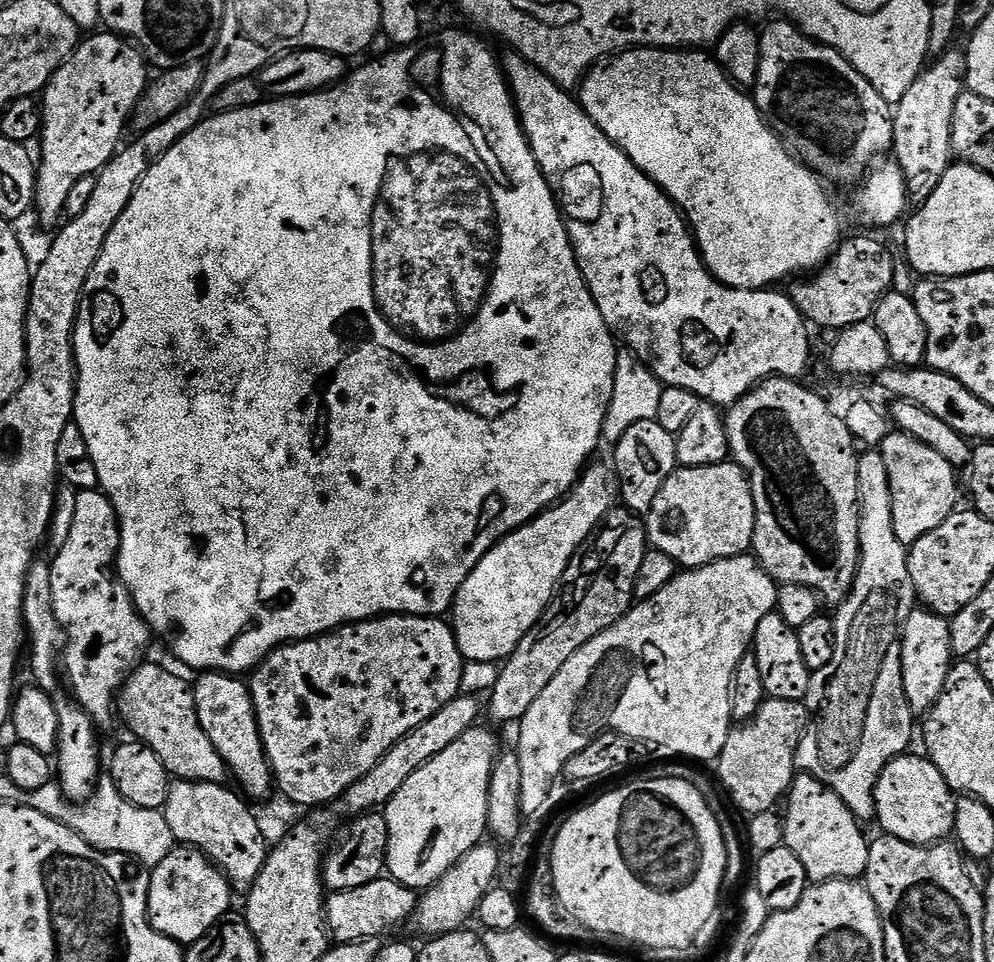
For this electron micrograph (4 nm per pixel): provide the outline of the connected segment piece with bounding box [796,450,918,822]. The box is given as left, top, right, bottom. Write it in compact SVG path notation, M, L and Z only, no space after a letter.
M871 450L858 459L858 490L860 491L860 569L854 578L854 586L843 604L835 609L834 619L836 622L836 645L834 646L834 659L830 666L825 666L812 674L810 690L808 691L807 705L810 713L808 730L804 737L800 739L800 750L796 757L796 767L801 773L818 778L822 786L832 788L842 802L846 802L848 809L854 813L857 820L870 822L876 820L876 787L878 778L882 770L896 757L905 755L909 751L908 743L912 740L912 719L914 713L910 702L906 698L904 689L904 679L902 678L902 638L904 637L904 627L918 604L916 588L912 585L910 570L908 569L909 549L902 542L898 542L898 534L894 534L894 510L892 509L892 495L890 494L890 478L886 474L886 462L882 458L879 450Z

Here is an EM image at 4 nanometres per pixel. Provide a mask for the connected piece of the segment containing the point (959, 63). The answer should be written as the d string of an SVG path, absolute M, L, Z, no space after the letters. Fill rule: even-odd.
M949 50L943 56L935 57L934 62L929 63L921 71L920 76L906 90L906 95L902 97L902 102L894 106L892 113L892 147L891 155L895 164L902 170L904 185L908 191L909 201L913 205L919 206L938 190L938 182L946 174L946 170L953 163L954 153L952 150L952 123L954 122L954 102L958 102L960 93L965 91L966 77L968 74L968 57L963 51Z

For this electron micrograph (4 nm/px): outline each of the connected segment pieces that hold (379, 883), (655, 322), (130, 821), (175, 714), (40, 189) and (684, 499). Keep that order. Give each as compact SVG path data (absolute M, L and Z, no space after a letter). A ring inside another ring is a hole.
M381 878L358 886L358 890L333 892L324 905L324 919L331 939L338 944L383 937L383 932L396 928L416 915L418 896L413 889L391 878Z
M509 51L508 57L503 57L502 71L504 79L508 81L508 90L516 106L516 115L520 118L520 126L524 129L524 137L528 139L528 145L532 148L534 158L540 167L540 173L546 178L546 182L552 191L552 197L560 207L564 217L564 225L568 231L568 237L572 248L576 252L576 261L580 267L582 278L598 306L602 310L602 318L606 326L622 341L627 351L633 352L639 360L646 362L646 366L660 379L661 384L670 388L685 388L696 393L701 401L717 406L731 406L737 404L747 392L768 380L772 376L784 376L788 380L800 380L803 372L808 368L808 359L812 356L812 348L808 345L809 325L804 315L796 308L791 295L784 296L780 290L765 290L762 288L728 288L720 283L704 266L700 258L700 250L696 246L696 238L692 235L683 212L677 208L676 203L658 187L584 112L583 106L575 95L569 94L565 89L559 88L546 73L534 67L524 56Z
M110 778L101 779L95 785L92 797L83 802L66 800L59 783L53 782L27 793L26 804L38 810L38 814L46 814L46 818L74 830L74 834L98 851L121 852L144 866L162 862L162 858L166 858L166 854L170 854L178 844L174 834L170 834L170 822L166 822L163 811L146 810L126 802Z
M145 662L133 670L119 697L118 708L128 719L131 735L146 745L166 766L169 777L190 782L224 784L229 779L228 768L222 762L218 750L206 738L206 730L198 722L198 710L192 693L193 685L180 676Z
M107 30L101 33L101 36L92 36L89 40L87 37L77 44L75 52L52 75L51 82L42 93L44 126L40 129L38 137L40 156L38 152L34 216L40 219L40 224L44 228L55 229L65 219L66 198L70 198L70 190L74 190L76 183L105 168L110 158L116 155L122 144L120 135L124 132L124 124L126 128L136 103L140 101L150 83L150 68L145 61L144 53L122 36Z
M735 462L705 468L677 467L658 490L658 498L654 498L654 506L646 514L649 545L670 554L684 570L745 555L752 547L755 525L752 487L748 475Z

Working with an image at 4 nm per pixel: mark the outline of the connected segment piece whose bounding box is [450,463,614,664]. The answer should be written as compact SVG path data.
M595 464L585 467L576 482L576 487L559 504L553 504L539 516L535 516L531 522L515 528L509 536L495 544L484 555L482 562L474 566L466 582L462 582L462 586L456 591L456 602L452 605L450 623L452 631L456 633L458 650L465 661L495 664L507 660L522 642L522 638L526 638L528 631L539 622L544 611L553 603L568 563L591 538L596 527L604 520L604 515L614 507L613 477L610 472L608 477L608 472L602 465Z

